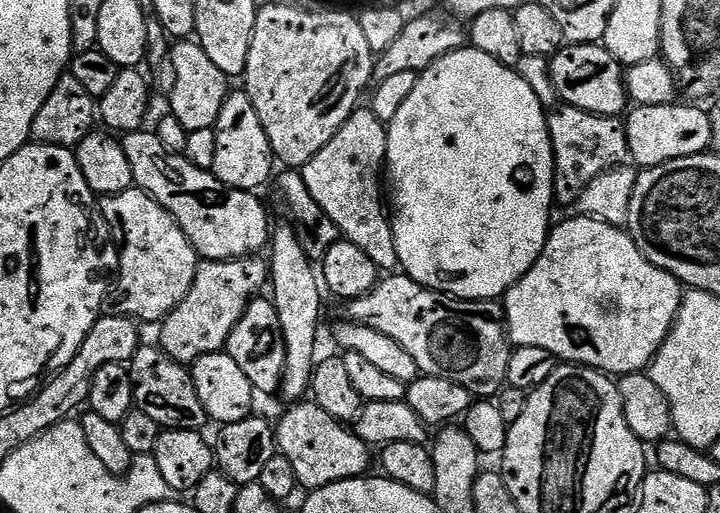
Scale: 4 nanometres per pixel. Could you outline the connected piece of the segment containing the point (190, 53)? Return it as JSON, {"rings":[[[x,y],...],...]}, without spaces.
{"rings":[[[176,42],[170,48],[170,66],[172,64],[172,108],[170,114],[174,118],[178,118],[178,122],[182,122],[182,126],[187,132],[194,130],[206,130],[207,128],[215,128],[218,122],[218,114],[222,114],[222,106],[226,102],[230,91],[229,77],[222,74],[222,70],[218,70],[218,66],[214,66],[214,62],[210,62],[210,57],[206,55],[206,50],[202,50],[199,42]]]}

